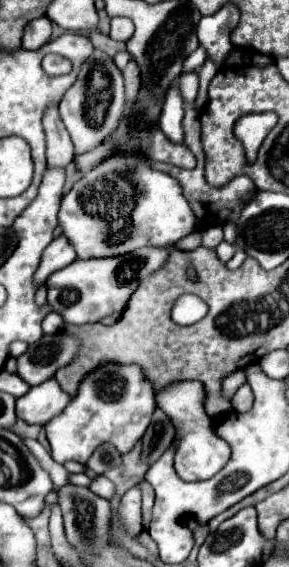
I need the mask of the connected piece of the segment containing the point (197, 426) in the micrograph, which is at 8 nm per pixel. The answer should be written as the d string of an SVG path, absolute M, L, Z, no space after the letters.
M172 382L156 394L158 406L164 410L176 428L178 448L174 456L174 470L186 482L212 478L224 468L230 458L230 446L212 432L212 422L204 410L204 386L196 382Z

